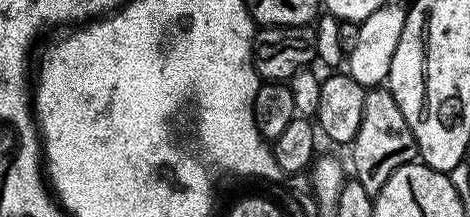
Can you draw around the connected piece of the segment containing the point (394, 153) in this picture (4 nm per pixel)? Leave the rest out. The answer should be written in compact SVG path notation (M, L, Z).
M376 86L368 91L365 110L361 114L361 126L349 145L349 151L351 164L355 167L353 178L365 186L371 197L378 194L385 182L389 182L393 170L416 163L419 156L417 138L409 122L405 122L405 114L401 114L401 106L397 106L397 98L393 98L390 87Z

